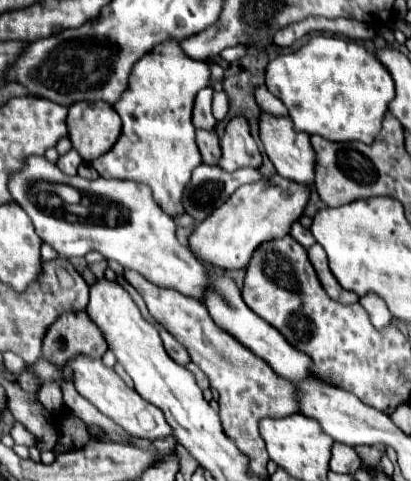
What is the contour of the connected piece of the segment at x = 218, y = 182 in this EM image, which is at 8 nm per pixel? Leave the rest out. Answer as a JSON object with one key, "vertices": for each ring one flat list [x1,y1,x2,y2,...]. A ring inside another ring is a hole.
{"vertices":[[200,165,194,169,192,179,186,185,182,195,184,211,194,217,196,221,204,221,214,209,218,209,240,185,254,183,262,179,256,169,238,169,238,171,224,171,222,167]]}

